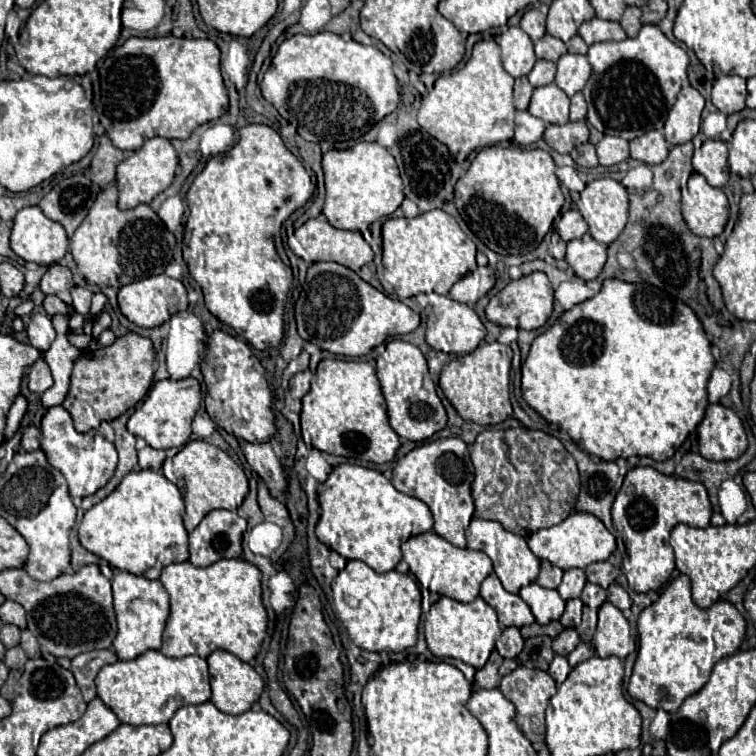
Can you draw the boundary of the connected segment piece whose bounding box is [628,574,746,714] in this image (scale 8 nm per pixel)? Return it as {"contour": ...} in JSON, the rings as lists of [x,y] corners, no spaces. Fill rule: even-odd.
{"contour":[[[680,574],[660,594],[658,602],[644,608],[638,616],[640,648],[628,694],[650,708],[676,712],[688,696],[696,694],[708,682],[712,666],[718,660],[738,652],[744,628],[742,614],[728,600],[718,600],[710,608],[698,608],[692,602],[690,578]]]}

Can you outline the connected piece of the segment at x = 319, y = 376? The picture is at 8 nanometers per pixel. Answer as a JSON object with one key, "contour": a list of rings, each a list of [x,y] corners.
{"contour":[[[338,358],[320,360],[314,384],[301,402],[301,438],[307,446],[374,464],[390,462],[396,456],[400,436],[390,428],[386,400],[372,364]]]}

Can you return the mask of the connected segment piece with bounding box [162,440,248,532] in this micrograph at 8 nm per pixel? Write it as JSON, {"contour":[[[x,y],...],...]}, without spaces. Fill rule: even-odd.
{"contour":[[[204,440],[188,442],[176,456],[164,462],[162,473],[179,488],[184,496],[186,502],[184,526],[188,532],[192,532],[200,524],[200,520],[216,508],[236,512],[236,508],[242,504],[242,500],[248,494],[248,478],[244,470],[224,450]]]}

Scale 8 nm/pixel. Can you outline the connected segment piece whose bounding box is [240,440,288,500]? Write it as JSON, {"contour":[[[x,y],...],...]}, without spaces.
{"contour":[[[240,440],[240,446],[244,450],[244,456],[248,460],[248,464],[252,466],[252,470],[266,482],[272,498],[282,500],[288,488],[288,482],[284,478],[282,466],[278,456],[274,454],[270,444],[248,444]]]}

